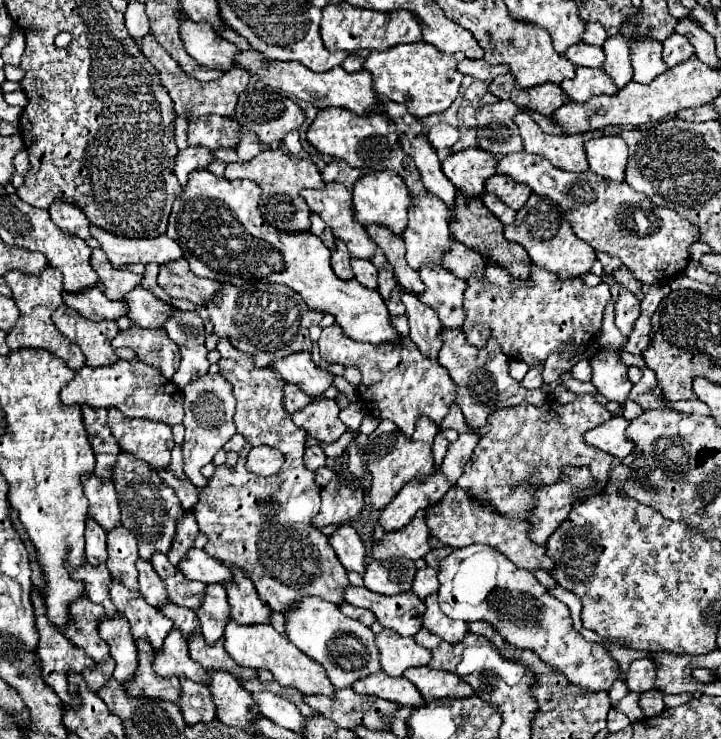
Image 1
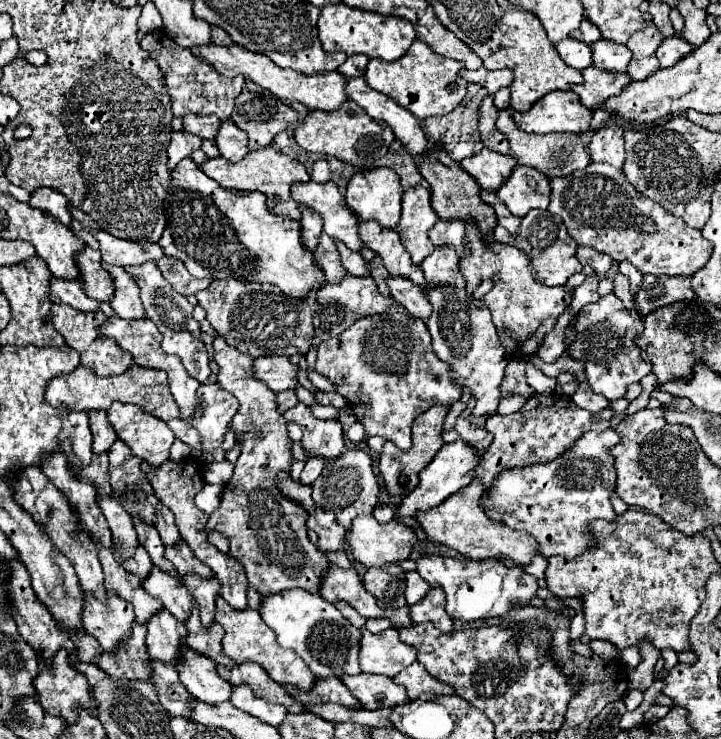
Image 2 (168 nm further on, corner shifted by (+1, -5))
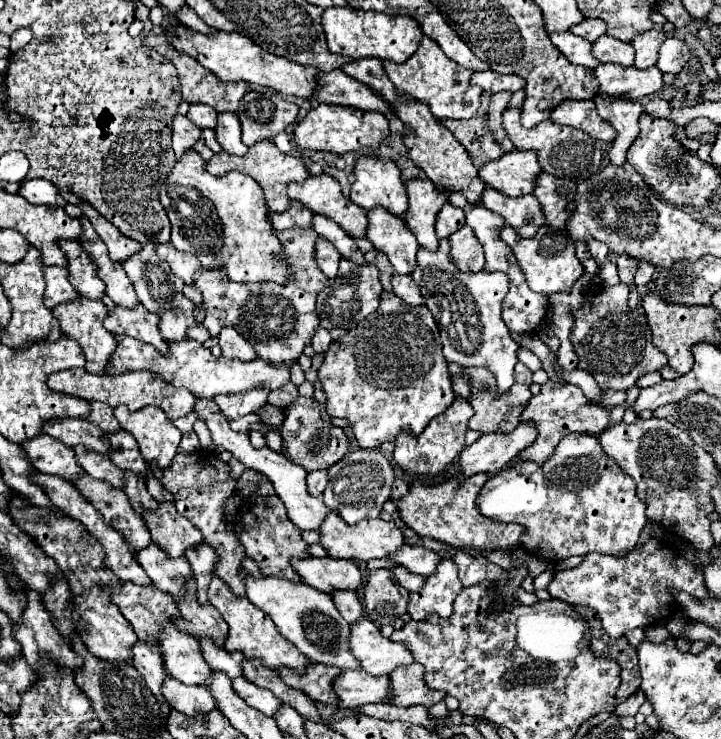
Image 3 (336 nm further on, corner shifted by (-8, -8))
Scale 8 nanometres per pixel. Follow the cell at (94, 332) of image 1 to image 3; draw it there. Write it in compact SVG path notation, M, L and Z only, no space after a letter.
M80 298L76 302L66 302L60 304L56 308L52 308L52 314L60 320L60 326L64 330L64 334L68 338L74 338L84 356L86 356L86 370L92 374L106 374L106 366L112 358L112 352L116 350L116 338L102 326L104 318L108 316L106 306L100 300L88 300L88 298Z

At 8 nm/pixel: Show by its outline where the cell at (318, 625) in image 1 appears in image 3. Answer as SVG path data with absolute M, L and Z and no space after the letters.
M244 570L240 572L242 572L242 578L246 580L248 600L252 600L260 610L264 610L272 618L280 634L286 640L290 640L308 660L316 664L324 664L324 666L336 666L340 670L362 668L360 662L352 658L352 650L348 650L350 624L344 622L330 594L324 594L304 582L290 582L290 580L274 578L274 576L252 578Z

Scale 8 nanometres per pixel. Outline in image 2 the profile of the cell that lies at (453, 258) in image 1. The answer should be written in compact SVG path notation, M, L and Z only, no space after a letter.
M439 219L429 229L429 239L433 241L433 245L451 245L451 247L455 247L459 257L463 257L465 223L461 219Z

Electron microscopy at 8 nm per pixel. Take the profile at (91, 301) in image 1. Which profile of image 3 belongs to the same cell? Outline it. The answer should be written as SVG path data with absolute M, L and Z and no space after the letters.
M46 266L44 278L46 278L46 292L44 292L46 308L54 308L62 302L80 300L80 292L68 282L68 270L56 268L56 266Z

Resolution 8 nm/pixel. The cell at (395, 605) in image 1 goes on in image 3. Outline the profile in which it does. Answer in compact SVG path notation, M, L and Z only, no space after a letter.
M304 558L304 560L292 560L294 570L304 578L304 582L316 590L322 590L326 594L334 594L336 590L352 590L360 594L360 586L364 586L362 570L352 560L334 560L334 558Z

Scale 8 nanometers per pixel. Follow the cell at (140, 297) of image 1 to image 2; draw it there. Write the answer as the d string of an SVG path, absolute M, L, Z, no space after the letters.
M101 261L101 265L113 277L115 293L109 301L113 311L121 319L141 319L141 317L145 317L143 305L139 303L139 289L135 287L135 281L131 281L129 275L121 267L113 267L113 265L107 265L103 261Z

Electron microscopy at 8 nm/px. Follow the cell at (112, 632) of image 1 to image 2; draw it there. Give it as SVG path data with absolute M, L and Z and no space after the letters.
M85 593L81 615L83 629L91 633L105 651L111 651L111 647L117 647L123 639L127 639L133 619L135 615L131 615L131 603L119 595L107 595L107 605L103 605L99 599Z

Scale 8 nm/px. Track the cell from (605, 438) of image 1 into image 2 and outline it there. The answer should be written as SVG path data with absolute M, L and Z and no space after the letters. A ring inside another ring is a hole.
M613 429L587 431L555 461L523 469L505 469L497 475L483 499L485 513L509 527L529 531L539 543L539 553L543 557L577 557L583 551L595 549L597 537L591 533L591 523L595 519L611 523L617 517L611 505L611 493L617 481L615 461L607 455L615 441L619 443L619 435ZM593 477L597 481L593 481Z

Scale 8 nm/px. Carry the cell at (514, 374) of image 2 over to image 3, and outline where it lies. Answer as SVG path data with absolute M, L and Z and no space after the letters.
M516 364L514 370L514 384L508 392L500 394L498 398L494 398L494 376L490 370L484 368L466 368L464 370L470 378L470 390L472 390L472 400L470 406L474 408L474 416L468 422L470 430L476 430L480 434L488 434L488 432L502 432L502 434L510 434L516 426L518 426L518 416L524 410L524 406L528 404L528 400L532 398L530 394L530 384L532 384L532 372L524 366L524 364Z

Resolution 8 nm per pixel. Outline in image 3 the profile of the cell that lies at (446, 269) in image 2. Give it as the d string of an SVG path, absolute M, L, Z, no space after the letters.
M468 226L450 236L450 258L458 270L478 272L484 268L482 246L476 242L476 236Z

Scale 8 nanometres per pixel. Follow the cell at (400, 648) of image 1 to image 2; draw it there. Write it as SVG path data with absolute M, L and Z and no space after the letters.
M363 627L359 645L359 665L363 673L395 677L417 659L415 649L399 639L399 631L395 627L389 627L379 635L373 635Z

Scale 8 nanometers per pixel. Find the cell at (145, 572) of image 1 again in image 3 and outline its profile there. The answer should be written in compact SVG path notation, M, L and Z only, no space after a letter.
M82 474L74 486L96 506L96 510L104 516L104 520L124 536L132 552L150 546L152 538L148 534L148 528L136 516L128 496L122 490L112 490L106 482L98 482L88 474Z

